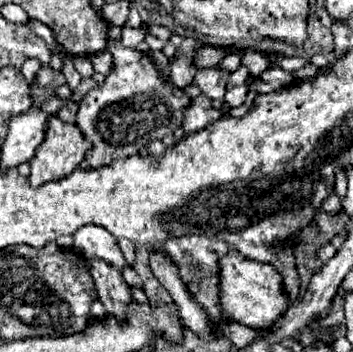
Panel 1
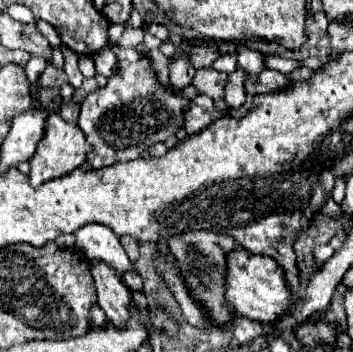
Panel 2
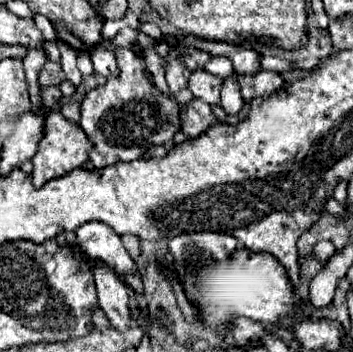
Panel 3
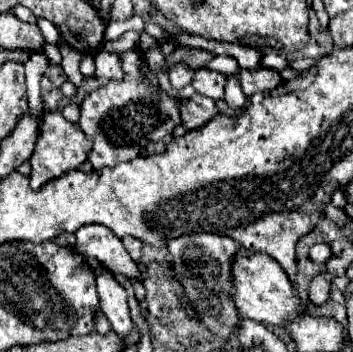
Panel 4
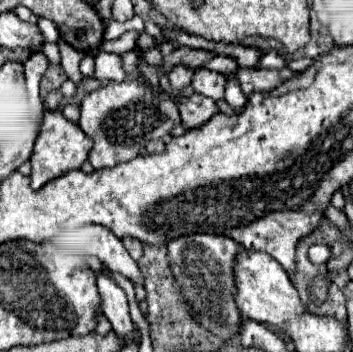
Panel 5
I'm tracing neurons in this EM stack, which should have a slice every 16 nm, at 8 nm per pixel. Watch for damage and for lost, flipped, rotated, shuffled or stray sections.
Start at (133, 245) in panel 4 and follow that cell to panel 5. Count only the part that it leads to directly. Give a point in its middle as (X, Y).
(137, 250)

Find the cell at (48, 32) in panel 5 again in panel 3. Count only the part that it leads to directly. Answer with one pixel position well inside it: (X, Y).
(47, 28)

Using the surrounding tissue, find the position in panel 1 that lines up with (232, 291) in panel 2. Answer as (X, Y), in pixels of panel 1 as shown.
(230, 297)

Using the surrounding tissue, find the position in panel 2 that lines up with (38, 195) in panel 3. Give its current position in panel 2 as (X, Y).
(36, 197)

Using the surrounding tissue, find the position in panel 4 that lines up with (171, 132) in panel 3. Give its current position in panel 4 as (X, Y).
(172, 128)

